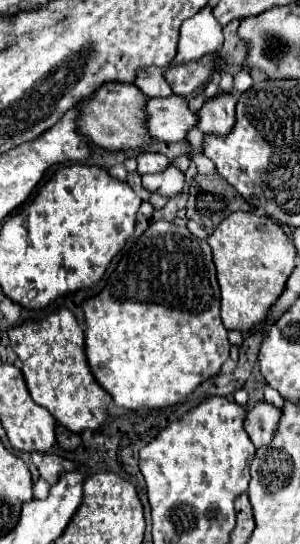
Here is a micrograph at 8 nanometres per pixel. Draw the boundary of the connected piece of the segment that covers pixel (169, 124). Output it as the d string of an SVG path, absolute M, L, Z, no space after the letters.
M180 95L150 97L144 105L144 115L146 131L152 139L158 141L185 140L188 132L198 124L198 117L188 109L186 101Z

